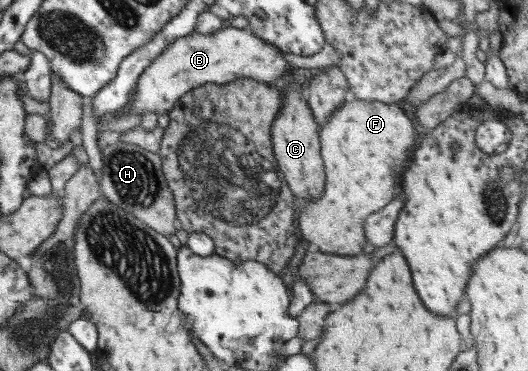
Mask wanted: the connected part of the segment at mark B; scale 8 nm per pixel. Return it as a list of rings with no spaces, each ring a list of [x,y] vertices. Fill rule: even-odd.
[[[227,24],[209,34],[192,32],[175,39],[141,73],[125,111],[141,115],[146,112],[155,112],[157,115],[167,113],[179,97],[204,84],[227,84],[235,79],[251,79],[269,85],[275,81],[287,81],[293,67],[283,59],[285,54],[252,31]]]

